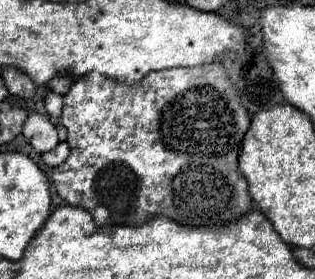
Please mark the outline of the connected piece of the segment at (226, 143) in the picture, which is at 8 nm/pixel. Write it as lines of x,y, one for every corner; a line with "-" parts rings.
210,63
210,65
200,65
200,67
176,67
176,69
166,69
166,71
154,71
140,85
126,87
122,83
116,83
100,73
88,73
84,77
78,77
70,91
64,95
64,109
60,123
68,129
68,145
70,145
70,157
58,165
52,173
52,183
58,191
58,195
74,207
86,209
96,225
144,225
146,221
154,217
168,217
180,225
188,227
204,227
204,225
220,225
222,221
234,221
254,209
254,201
248,193
248,183
238,171
238,151
242,145
242,139
250,127
250,115
246,111
244,117
244,105
240,101
240,95
236,87
232,85
230,77
226,75
222,63

